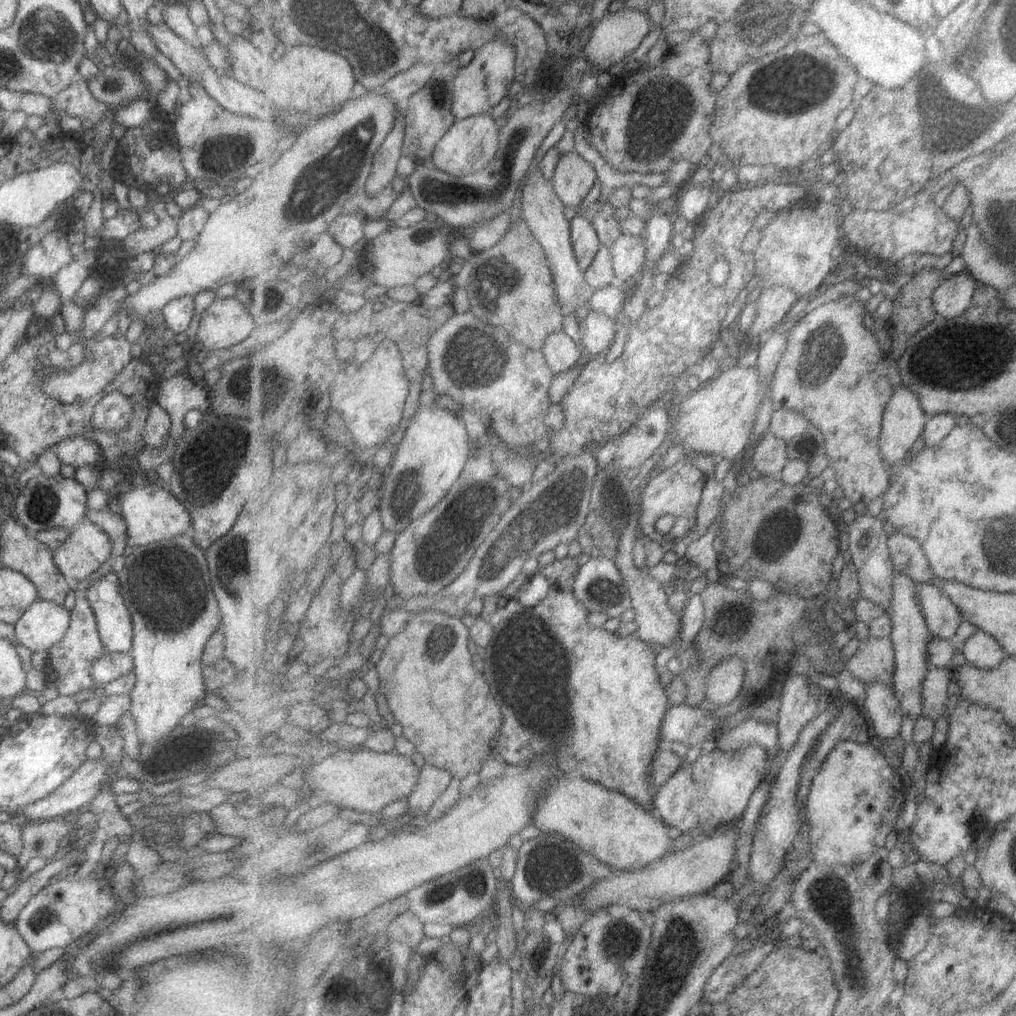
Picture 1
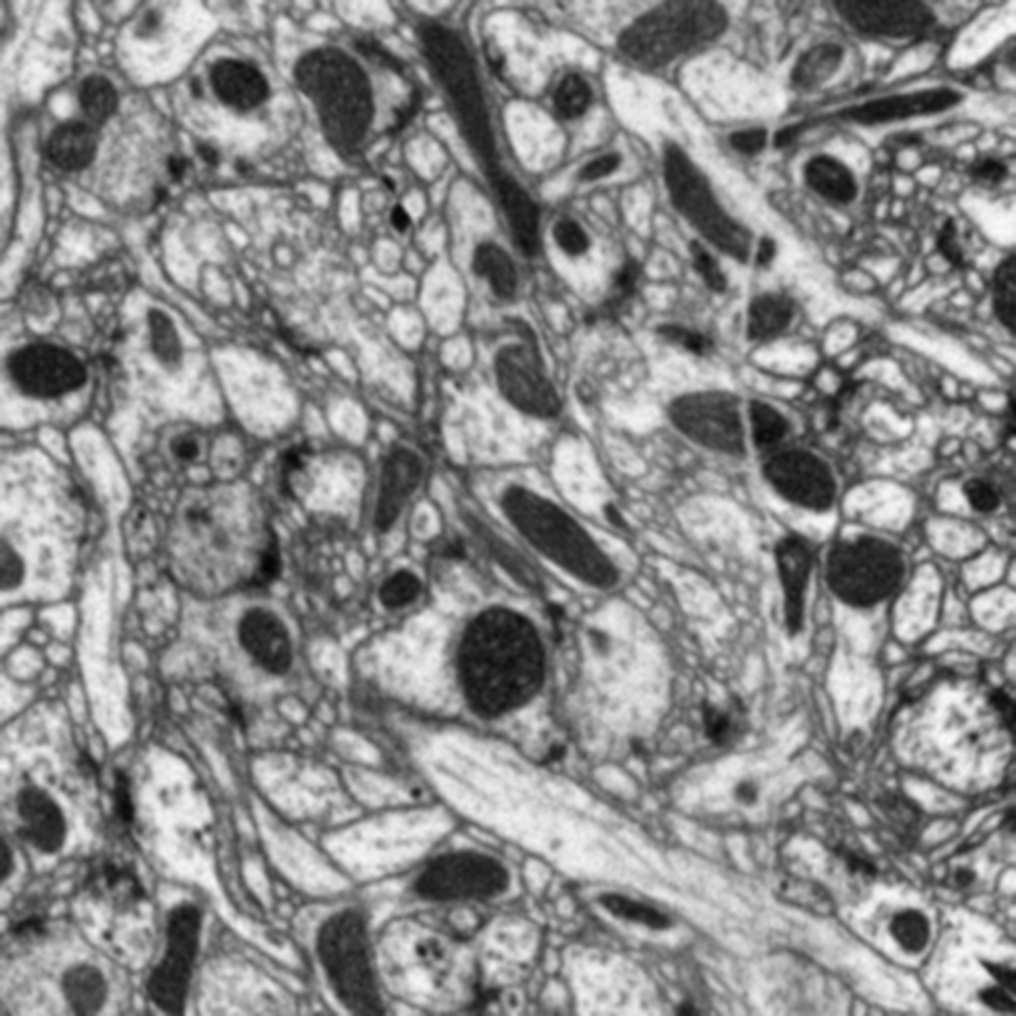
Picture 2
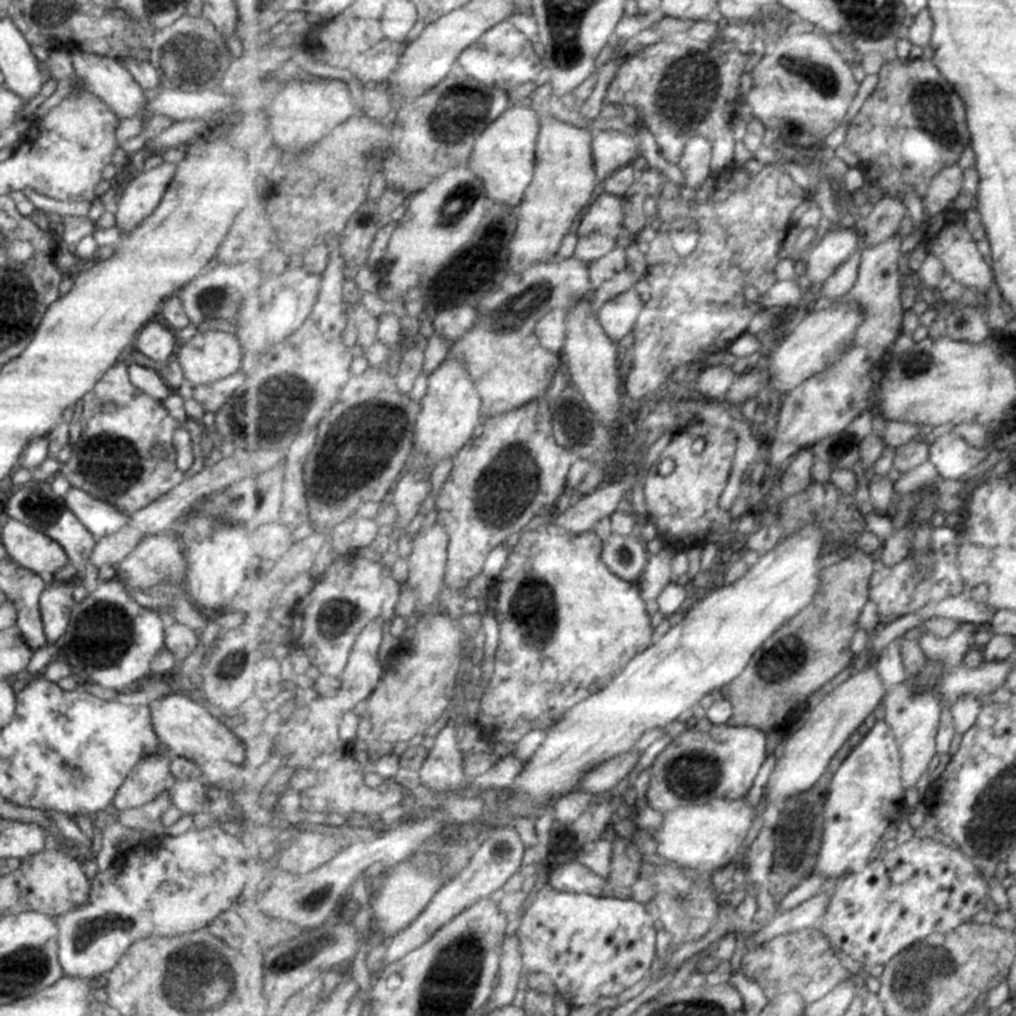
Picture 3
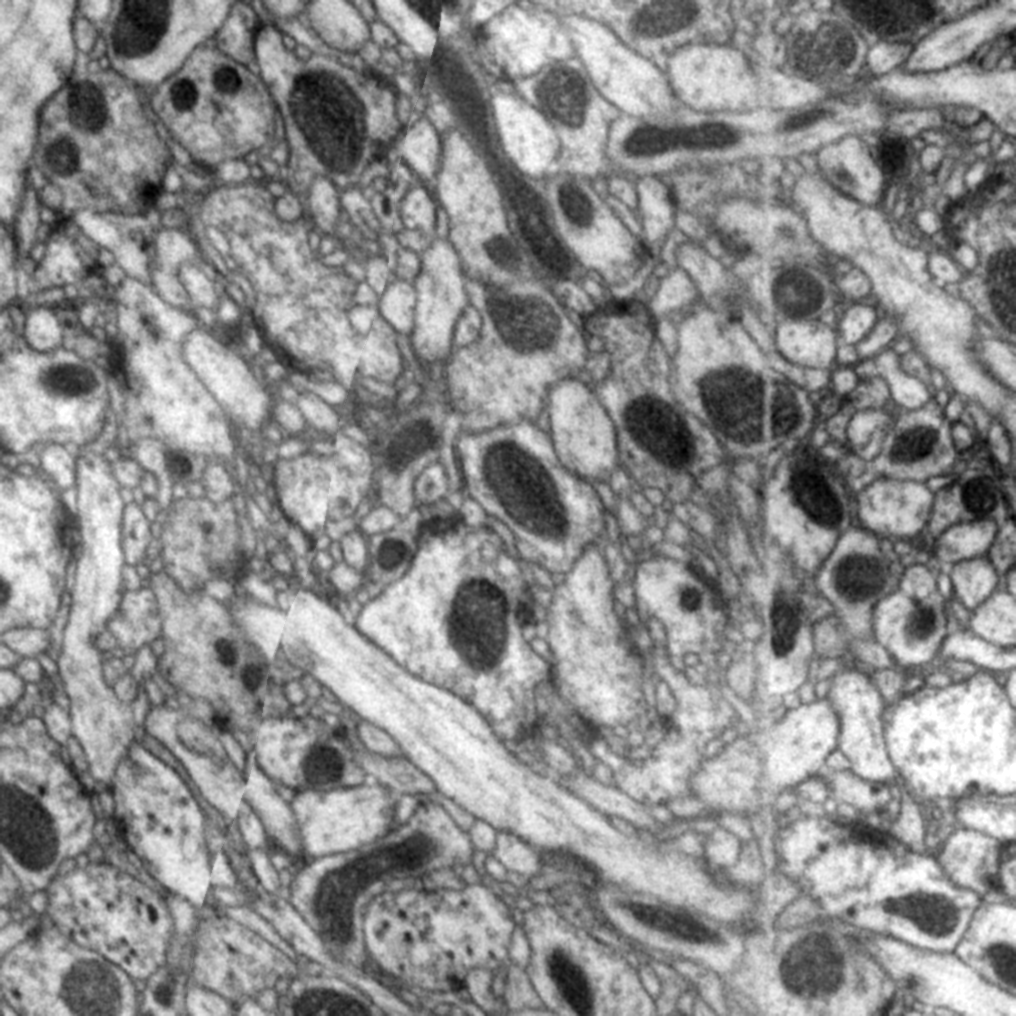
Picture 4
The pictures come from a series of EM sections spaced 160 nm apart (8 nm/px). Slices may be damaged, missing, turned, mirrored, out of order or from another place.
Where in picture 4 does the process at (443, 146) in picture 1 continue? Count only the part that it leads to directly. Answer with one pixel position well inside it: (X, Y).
(530, 143)

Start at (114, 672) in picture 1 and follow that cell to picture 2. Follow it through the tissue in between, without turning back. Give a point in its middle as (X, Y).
(940, 642)

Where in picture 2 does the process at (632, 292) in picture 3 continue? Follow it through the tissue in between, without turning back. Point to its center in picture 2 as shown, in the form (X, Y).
(404, 325)

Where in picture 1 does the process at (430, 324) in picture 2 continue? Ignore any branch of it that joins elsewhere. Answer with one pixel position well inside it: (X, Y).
(543, 211)

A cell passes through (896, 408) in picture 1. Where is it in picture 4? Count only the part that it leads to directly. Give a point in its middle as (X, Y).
(105, 727)

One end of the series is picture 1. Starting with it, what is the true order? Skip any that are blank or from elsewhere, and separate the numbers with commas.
1, 2, 4, 3

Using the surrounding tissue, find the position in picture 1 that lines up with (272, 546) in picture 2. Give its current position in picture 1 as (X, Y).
(732, 542)

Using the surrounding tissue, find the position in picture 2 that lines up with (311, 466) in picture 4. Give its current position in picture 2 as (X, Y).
(315, 448)

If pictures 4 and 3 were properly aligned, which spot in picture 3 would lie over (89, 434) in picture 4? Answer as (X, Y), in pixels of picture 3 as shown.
(923, 421)

